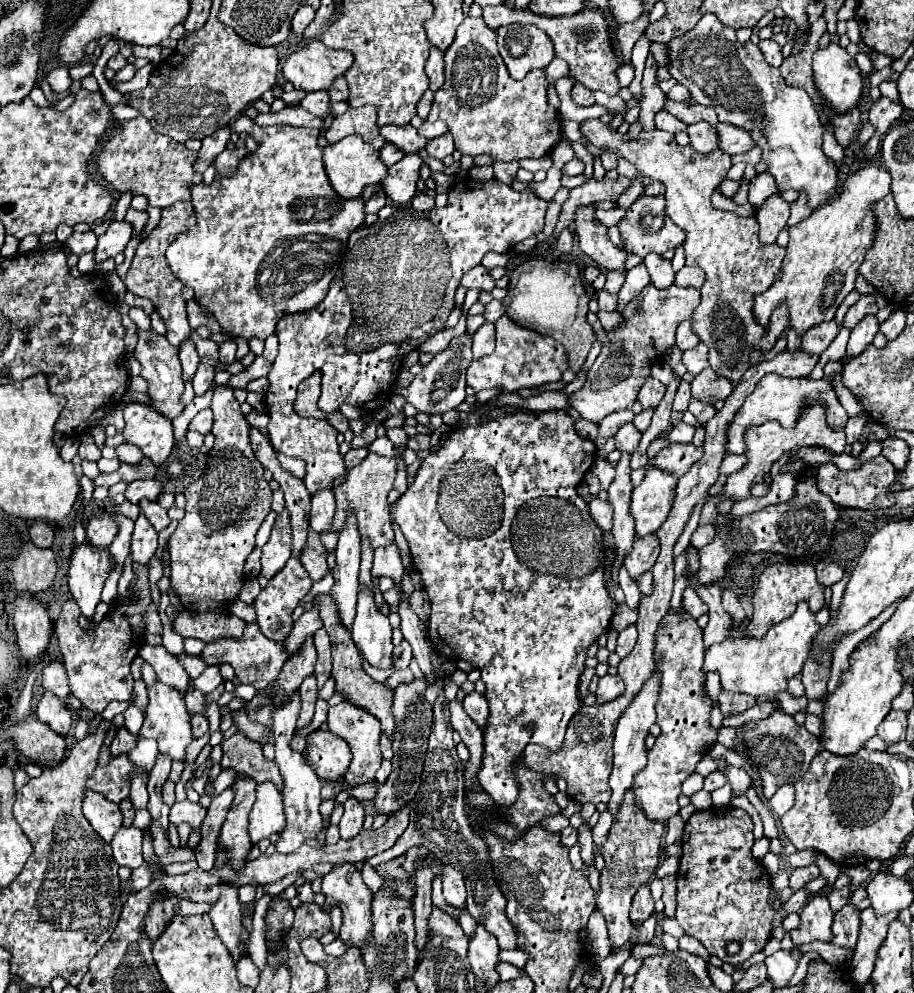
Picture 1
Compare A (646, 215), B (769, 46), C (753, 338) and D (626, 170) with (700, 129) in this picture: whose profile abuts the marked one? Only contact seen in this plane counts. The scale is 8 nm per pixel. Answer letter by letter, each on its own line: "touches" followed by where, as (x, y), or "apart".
A: apart
B: apart
C: touches (701, 152)
D: apart

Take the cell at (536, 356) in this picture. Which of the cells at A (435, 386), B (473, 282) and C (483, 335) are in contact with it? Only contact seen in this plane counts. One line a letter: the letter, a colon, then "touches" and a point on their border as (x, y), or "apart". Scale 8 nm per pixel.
A: touches (465, 372)
B: apart
C: touches (494, 347)

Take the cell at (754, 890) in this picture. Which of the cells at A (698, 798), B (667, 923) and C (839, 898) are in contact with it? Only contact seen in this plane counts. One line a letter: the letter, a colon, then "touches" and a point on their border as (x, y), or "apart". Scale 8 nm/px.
A: touches (705, 808)
B: touches (679, 924)
C: apart

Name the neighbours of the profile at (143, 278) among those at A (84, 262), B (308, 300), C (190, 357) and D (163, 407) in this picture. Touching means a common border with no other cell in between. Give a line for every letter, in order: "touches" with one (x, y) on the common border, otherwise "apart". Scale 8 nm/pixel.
A: apart
B: touches (174, 240)
C: touches (183, 340)
D: touches (170, 342)

